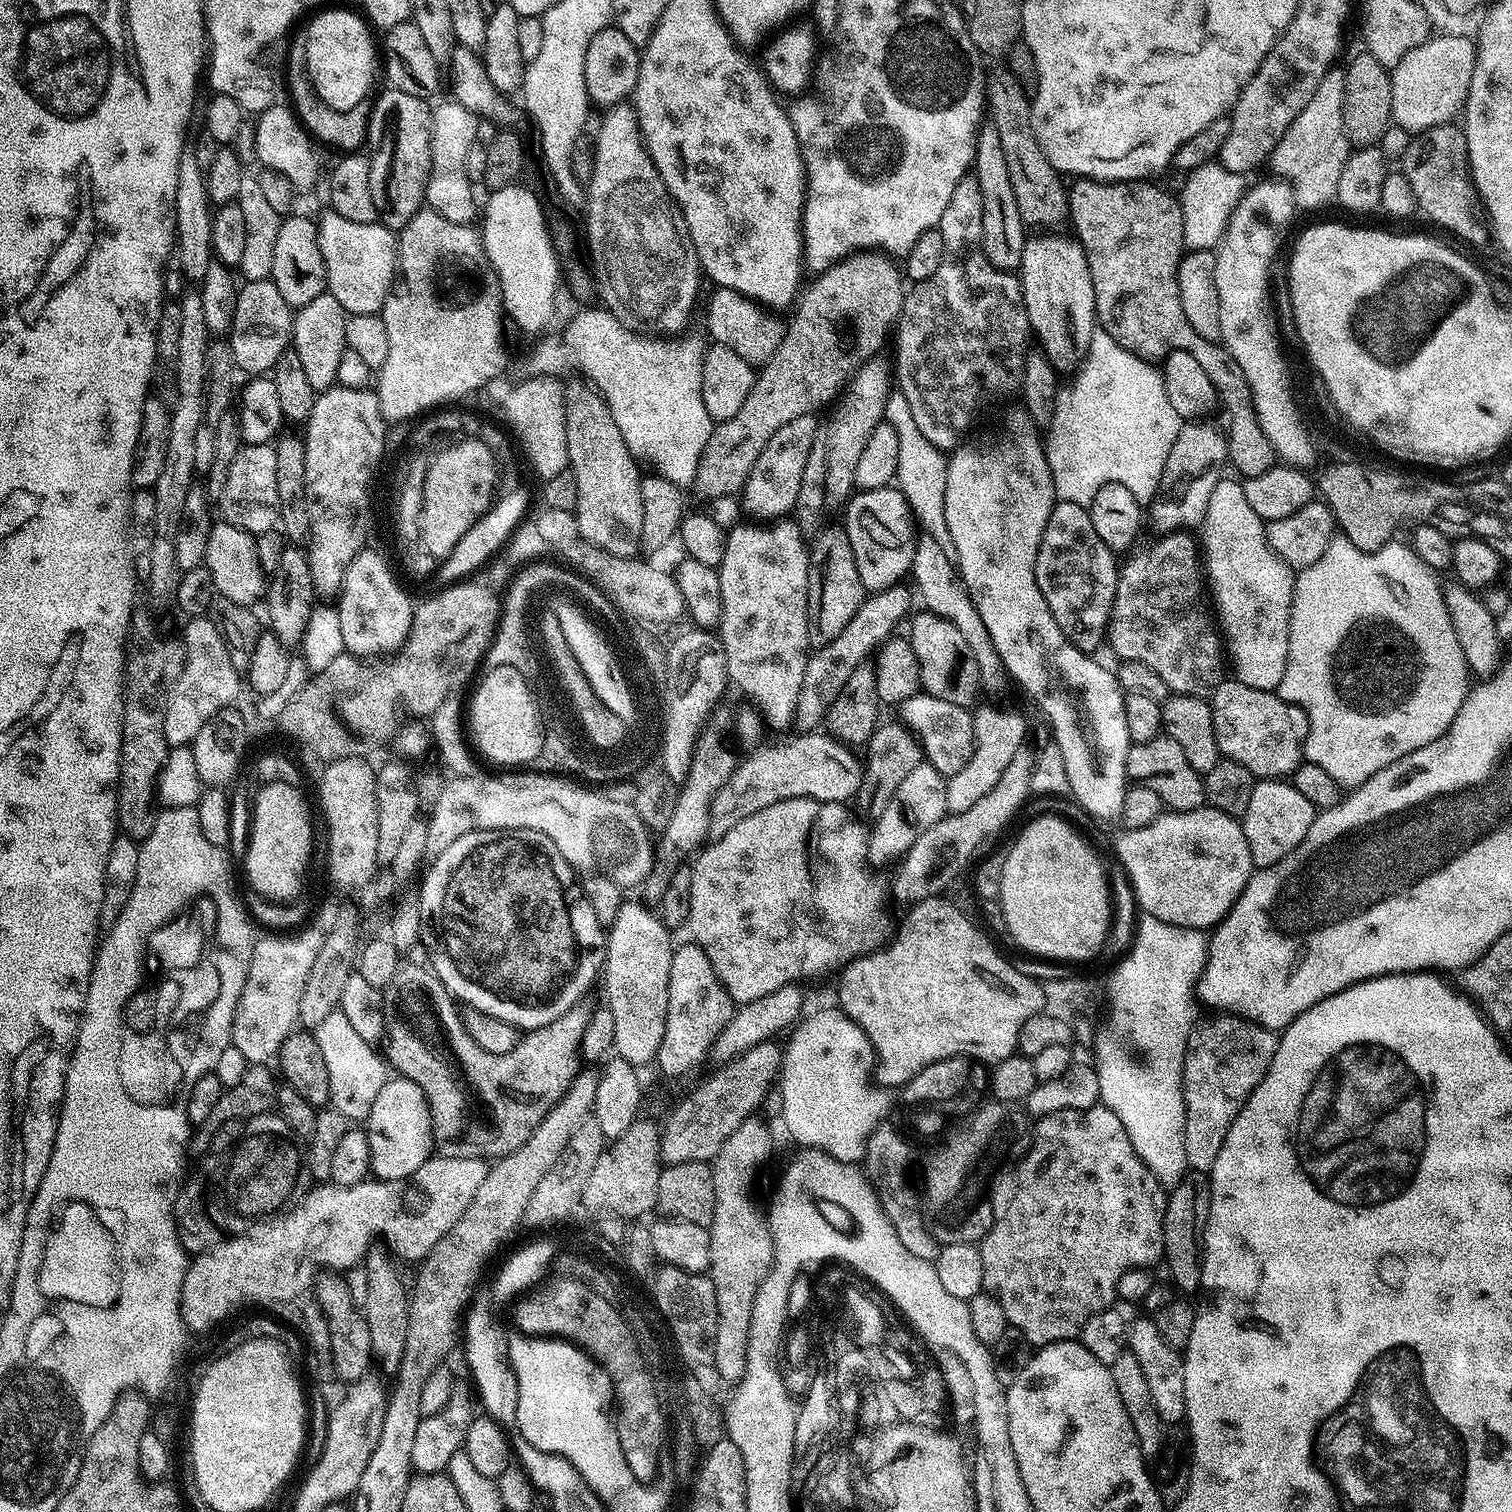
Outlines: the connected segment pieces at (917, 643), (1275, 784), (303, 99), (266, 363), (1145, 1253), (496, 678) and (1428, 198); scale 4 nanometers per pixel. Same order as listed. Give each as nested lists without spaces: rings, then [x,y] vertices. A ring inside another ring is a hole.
[[[927,610],[918,612],[911,617],[912,625],[911,620],[907,625],[906,638],[914,646],[914,655],[918,658],[921,689],[929,696],[942,698],[942,702],[954,702],[954,706],[971,709],[977,703],[976,691],[982,688],[982,681],[978,662],[970,646],[966,646],[966,638],[962,638],[958,626],[946,618]]]
[[[1260,778],[1250,794],[1250,806],[1246,806],[1242,817],[1246,842],[1250,846],[1252,862],[1256,868],[1274,866],[1286,854],[1293,852],[1306,838],[1306,830],[1314,822],[1318,809],[1291,782],[1280,778]]]
[[[297,38],[288,48],[288,92],[292,95],[290,99],[291,107],[297,116],[300,117],[300,123],[304,129],[312,137],[313,141],[329,144],[332,148],[341,148],[339,151],[344,154],[352,154],[364,144],[364,139],[368,136],[368,119],[372,116],[371,99],[358,102],[358,106],[354,106],[354,110],[346,110],[339,112],[330,106],[326,106],[326,102],[322,102],[322,98],[318,98],[318,94],[313,90],[312,83],[308,80],[308,67],[306,66],[306,46],[303,39]]]
[[[271,278],[250,280],[239,285],[236,293],[236,305],[232,315],[230,343],[232,360],[237,369],[248,374],[268,374],[272,367],[289,351],[292,343],[292,322],[294,309],[278,294]]]
[[[1098,1103],[1092,1108],[1082,1110],[1058,1110],[1058,1114],[1046,1114],[1035,1121],[1030,1132],[1030,1143],[1026,1151],[1019,1157],[1020,1165],[1016,1168],[1016,1189],[1004,1208],[1004,1213],[995,1217],[992,1229],[988,1231],[983,1240],[979,1241],[978,1247],[982,1258],[982,1282],[983,1291],[987,1292],[1006,1310],[1006,1318],[1013,1329],[1017,1328],[1019,1335],[1027,1340],[1029,1345],[1043,1346],[1062,1342],[1063,1340],[1075,1340],[1080,1331],[1086,1326],[1086,1322],[1102,1310],[1113,1307],[1118,1297],[1116,1287],[1118,1278],[1126,1274],[1131,1268],[1148,1268],[1152,1264],[1161,1263],[1164,1255],[1164,1215],[1168,1198],[1166,1190],[1146,1170],[1146,1162],[1138,1158],[1138,1150],[1130,1143],[1130,1134],[1126,1134],[1126,1126],[1118,1119],[1114,1110]]]
[[[500,665],[496,670],[483,673],[480,678],[480,685],[472,696],[472,713],[466,716],[478,752],[480,747],[479,755],[496,764],[531,765],[528,763],[541,755],[543,734],[536,699],[526,678],[510,665]]]
[[[1453,122],[1428,128],[1413,139],[1402,157],[1402,171],[1414,190],[1416,207],[1425,212],[1434,223],[1472,244],[1489,243],[1490,232],[1482,215],[1482,205],[1472,186],[1468,170],[1468,147],[1464,129]]]

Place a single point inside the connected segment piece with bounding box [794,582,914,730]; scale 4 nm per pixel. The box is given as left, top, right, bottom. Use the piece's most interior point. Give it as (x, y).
(828, 668)

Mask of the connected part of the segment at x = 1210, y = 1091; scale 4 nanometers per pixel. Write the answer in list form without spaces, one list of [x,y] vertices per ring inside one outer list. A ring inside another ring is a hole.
[[[1216,1014],[1213,1017],[1213,1020],[1201,1019],[1193,1027],[1184,1055],[1186,1162],[1191,1171],[1205,1174],[1211,1173],[1214,1158],[1218,1158],[1218,1150],[1222,1150],[1222,1142],[1226,1142],[1226,1134],[1234,1118],[1238,1118],[1242,1106],[1246,1106],[1250,1094],[1254,1094],[1258,1082],[1262,1082],[1270,1070],[1270,1062],[1274,1062],[1274,1050],[1278,1050],[1278,1036],[1273,1029],[1231,1014]]]

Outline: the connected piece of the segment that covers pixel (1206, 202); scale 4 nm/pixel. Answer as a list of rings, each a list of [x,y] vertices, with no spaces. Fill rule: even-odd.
[[[1219,162],[1198,166],[1183,179],[1178,199],[1183,208],[1182,238],[1185,249],[1194,252],[1215,249],[1230,222],[1230,214],[1248,191],[1249,181],[1244,181],[1247,180],[1245,173],[1236,172]]]

